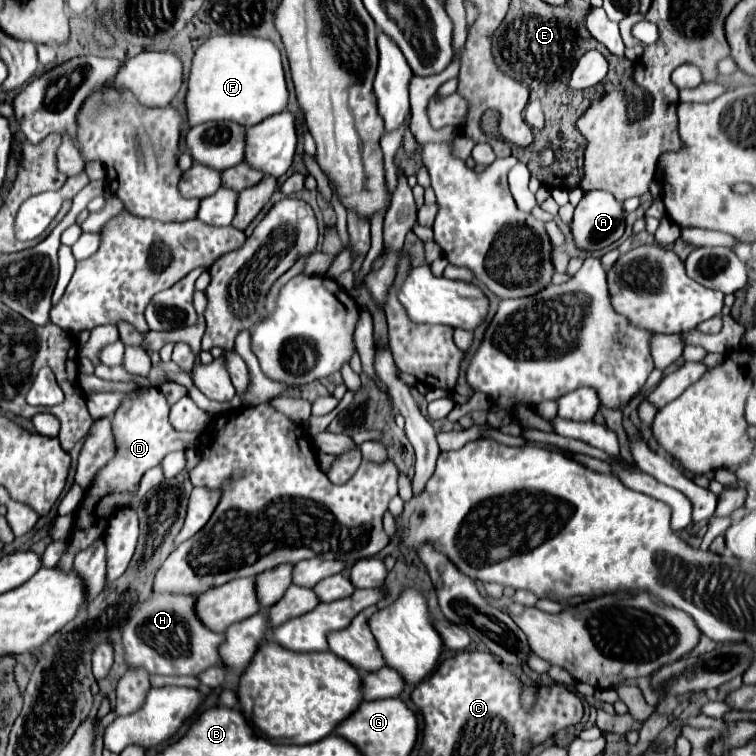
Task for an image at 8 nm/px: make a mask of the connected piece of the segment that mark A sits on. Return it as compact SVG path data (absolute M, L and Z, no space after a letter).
M606 190L586 192L574 210L570 222L572 238L578 250L602 250L624 234L624 210Z

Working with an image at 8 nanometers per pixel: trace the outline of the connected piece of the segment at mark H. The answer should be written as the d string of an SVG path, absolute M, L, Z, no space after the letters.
M152 592L124 626L126 664L130 668L144 666L150 674L166 676L198 676L202 670L216 666L220 662L218 646L224 642L224 636L208 630L196 618L194 602L196 596Z

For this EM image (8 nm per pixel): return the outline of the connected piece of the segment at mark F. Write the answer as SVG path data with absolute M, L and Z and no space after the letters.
M244 34L208 38L194 52L184 104L190 126L210 120L232 120L248 128L282 112L288 104L288 90L280 50L270 40Z

